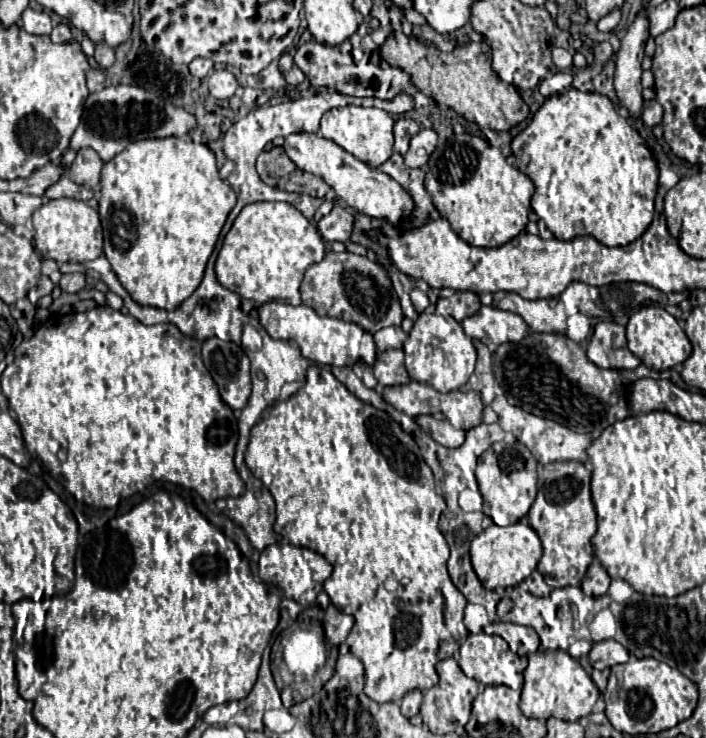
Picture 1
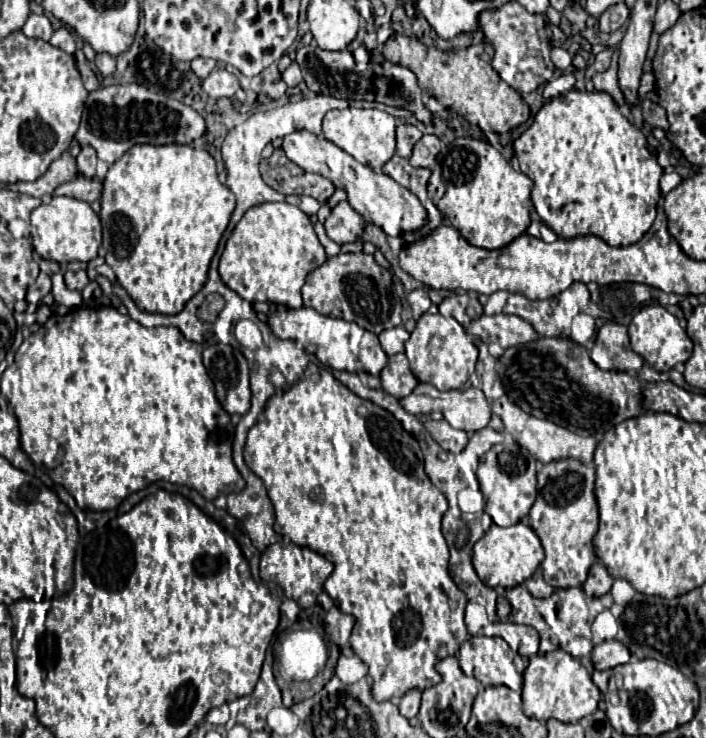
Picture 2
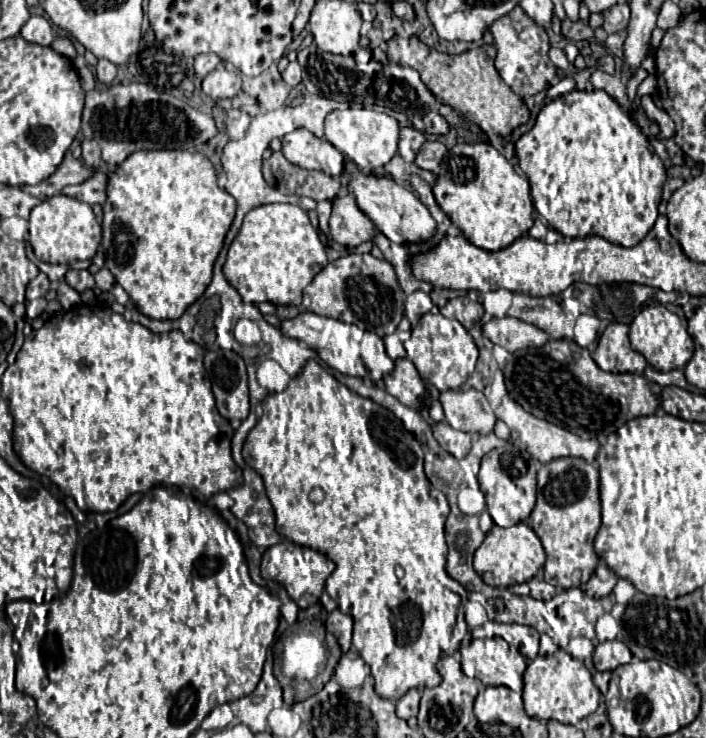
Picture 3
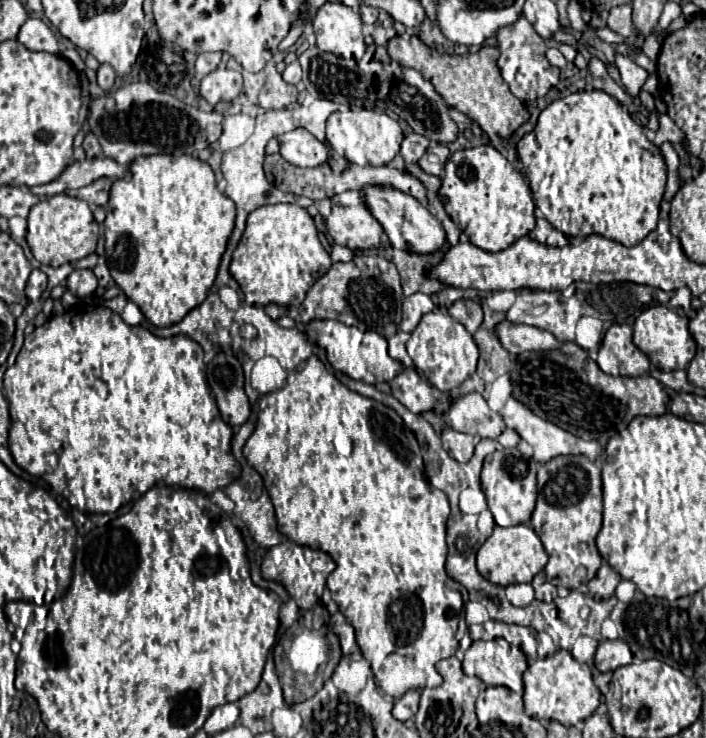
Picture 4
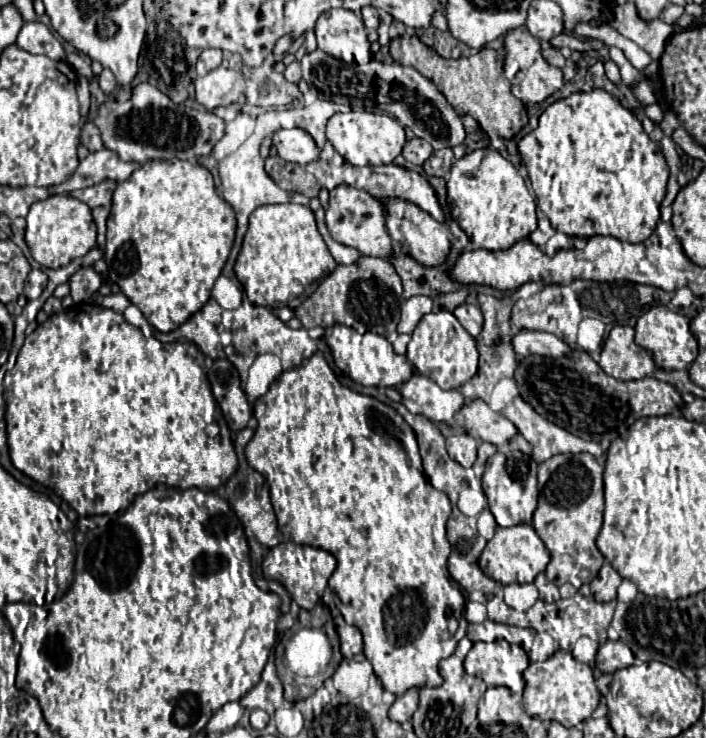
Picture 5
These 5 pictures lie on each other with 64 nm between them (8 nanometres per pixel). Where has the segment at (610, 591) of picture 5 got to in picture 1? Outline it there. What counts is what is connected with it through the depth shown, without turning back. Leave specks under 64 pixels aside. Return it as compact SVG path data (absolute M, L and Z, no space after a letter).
M594 560L582 580L582 592L586 596L602 596L608 592L608 586L610 586L608 572L602 568L598 560Z

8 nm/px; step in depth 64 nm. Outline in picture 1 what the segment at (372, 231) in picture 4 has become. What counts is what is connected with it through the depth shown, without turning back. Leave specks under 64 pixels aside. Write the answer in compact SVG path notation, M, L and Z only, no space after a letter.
M336 202L328 216L322 216L318 222L318 232L324 240L330 242L348 242L352 234L352 212L344 202Z

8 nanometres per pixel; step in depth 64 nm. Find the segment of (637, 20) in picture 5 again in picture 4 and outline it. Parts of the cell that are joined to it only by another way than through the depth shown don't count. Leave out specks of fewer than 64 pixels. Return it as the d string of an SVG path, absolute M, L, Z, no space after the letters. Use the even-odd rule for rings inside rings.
M622 4L618 8L612 8L610 16L608 16L608 28L626 36L626 38L636 36L636 28L632 26L632 6ZM652 32L652 34L646 38L646 42L642 44L642 52L644 52L650 60L656 60L656 56L658 56L658 52L660 52L660 42L658 42L658 38L656 38L656 32Z

